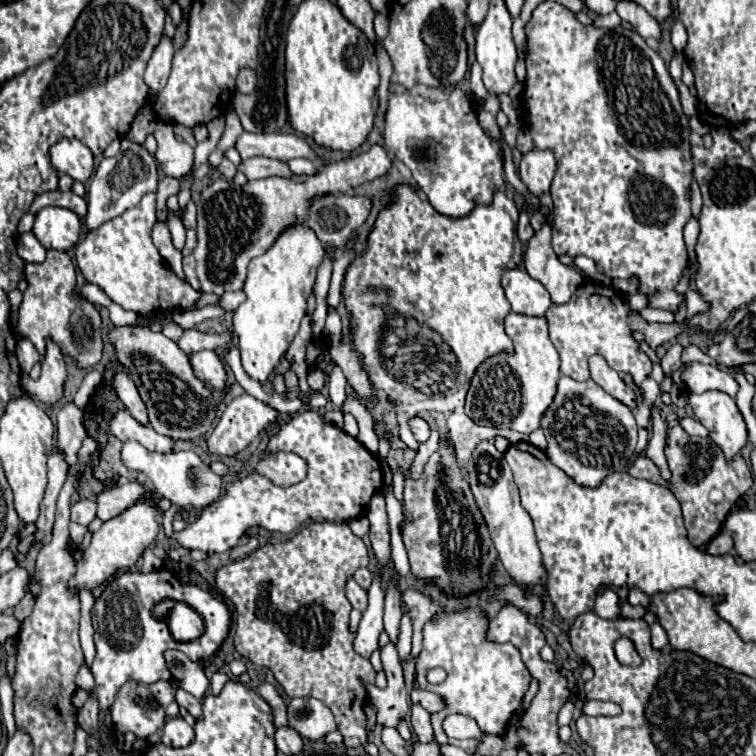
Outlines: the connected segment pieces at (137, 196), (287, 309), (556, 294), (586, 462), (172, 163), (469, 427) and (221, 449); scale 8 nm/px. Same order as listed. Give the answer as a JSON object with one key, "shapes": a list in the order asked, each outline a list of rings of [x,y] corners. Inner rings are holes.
{"shapes":[[[[121,138],[121,150],[113,158],[103,158],[101,164],[97,166],[89,190],[87,190],[87,202],[89,202],[89,212],[85,216],[85,228],[93,230],[99,228],[105,220],[111,220],[125,212],[127,208],[133,208],[141,200],[145,192],[157,192],[157,162],[155,158],[137,142],[129,138]]],[[[293,224],[277,236],[273,246],[249,262],[245,280],[247,300],[233,312],[233,328],[239,338],[239,350],[245,372],[263,382],[275,372],[277,362],[287,352],[307,310],[307,296],[313,290],[317,266],[325,256],[323,244],[305,224]]],[[[541,206],[539,210],[545,222],[541,230],[537,230],[533,238],[527,242],[523,264],[529,276],[539,280],[547,288],[555,304],[565,304],[573,296],[573,292],[581,286],[583,276],[577,268],[559,262],[557,254],[551,248],[551,224],[547,222],[551,210],[547,206]]],[[[561,376],[557,396],[541,418],[541,428],[549,442],[545,454],[579,486],[597,488],[609,472],[627,470],[635,458],[637,424],[633,412],[593,380],[577,382]]],[[[159,122],[153,134],[159,142],[155,154],[159,168],[173,178],[181,178],[183,174],[187,174],[193,168],[193,146],[177,140],[173,134],[173,126],[165,122]]],[[[453,412],[449,416],[449,420],[447,420],[447,436],[449,436],[449,442],[453,444],[457,462],[461,464],[463,470],[467,468],[467,464],[471,460],[473,448],[477,448],[477,444],[483,442],[483,440],[489,440],[489,438],[495,438],[495,436],[503,436],[511,444],[515,444],[520,441],[528,442],[529,438],[528,435],[507,428],[479,426],[465,412]]],[[[249,394],[235,398],[207,438],[207,448],[217,456],[235,456],[281,412]]]]}

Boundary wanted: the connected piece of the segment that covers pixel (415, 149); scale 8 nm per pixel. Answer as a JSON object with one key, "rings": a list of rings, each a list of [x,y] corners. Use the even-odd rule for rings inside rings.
{"rings":[[[455,88],[445,100],[433,102],[429,98],[423,98],[419,94],[391,94],[389,106],[385,112],[385,130],[383,130],[385,146],[391,148],[399,162],[403,162],[411,174],[417,186],[427,194],[431,206],[449,218],[461,218],[467,216],[477,204],[491,204],[493,192],[503,190],[505,184],[505,172],[503,172],[503,156],[501,156],[501,144],[485,134],[477,120],[477,112],[471,106],[469,96]]]}

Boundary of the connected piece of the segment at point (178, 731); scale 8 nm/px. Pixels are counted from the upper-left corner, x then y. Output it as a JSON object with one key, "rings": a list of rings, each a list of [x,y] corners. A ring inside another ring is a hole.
{"rings":[[[181,716],[169,718],[163,726],[163,744],[171,748],[183,748],[193,742],[193,726],[189,726]]]}

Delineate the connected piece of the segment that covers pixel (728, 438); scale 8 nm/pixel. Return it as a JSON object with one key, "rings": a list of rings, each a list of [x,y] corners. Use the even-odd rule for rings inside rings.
{"rings":[[[709,390],[703,394],[687,394],[687,402],[695,418],[709,430],[709,438],[721,446],[725,456],[737,456],[747,444],[747,428],[735,398],[725,392]]]}

